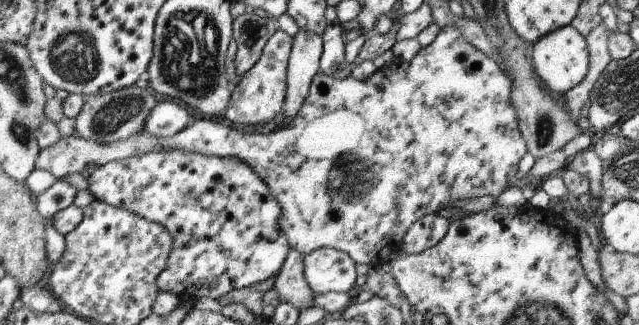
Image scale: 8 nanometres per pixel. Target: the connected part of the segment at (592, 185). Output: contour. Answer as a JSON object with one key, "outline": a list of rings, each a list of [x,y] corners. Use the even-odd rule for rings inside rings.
{"outline":[[[592,147],[577,153],[567,163],[568,169],[589,178],[589,193],[595,200],[595,206],[603,190],[603,167],[603,161]]]}

